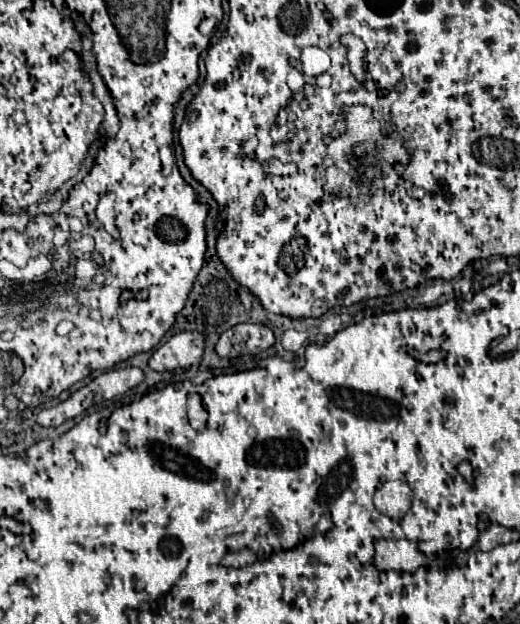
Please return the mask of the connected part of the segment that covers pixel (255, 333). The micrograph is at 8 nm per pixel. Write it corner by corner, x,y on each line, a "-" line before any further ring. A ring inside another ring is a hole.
241,323
239,327
227,329
219,337
215,351
223,359
235,359
241,355
257,355
261,351
267,351
273,343
275,337
265,325

